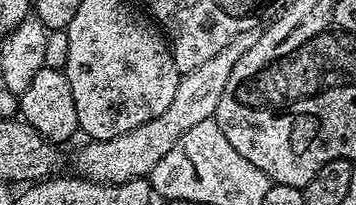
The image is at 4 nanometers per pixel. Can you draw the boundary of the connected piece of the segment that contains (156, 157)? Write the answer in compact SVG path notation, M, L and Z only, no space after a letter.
M259 30L240 33L238 37L234 37L234 41L230 41L230 45L222 48L216 56L210 57L210 61L198 65L198 69L183 72L178 93L174 93L174 101L170 101L170 109L166 109L166 113L146 121L146 125L138 125L138 129L130 133L122 133L113 139L85 142L85 147L76 155L75 174L95 183L125 183L131 179L151 176L154 165L158 165L158 161L162 161L162 157L166 157L166 153L170 153L170 149L180 143L182 136L190 133L194 125L215 116L218 101L222 98L222 89L226 89L226 80L238 57L242 57L242 53L246 53L246 49L250 49L259 36Z

